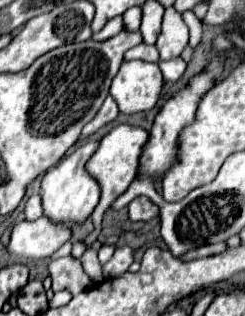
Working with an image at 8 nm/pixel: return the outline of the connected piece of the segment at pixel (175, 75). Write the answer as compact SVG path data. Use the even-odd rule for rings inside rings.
M180 57L178 59L172 59L172 61L162 61L162 63L168 69L168 77L164 75L164 79L170 81L170 83L176 83L184 75L184 71L186 71L186 63Z

